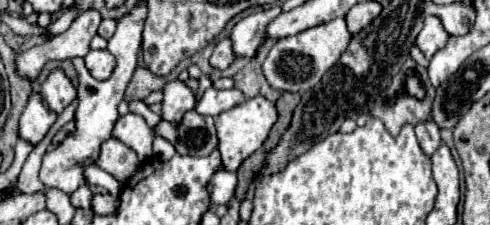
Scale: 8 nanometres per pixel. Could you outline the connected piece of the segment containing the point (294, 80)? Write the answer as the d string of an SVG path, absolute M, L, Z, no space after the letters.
M336 18L328 24L308 28L296 36L280 38L272 46L272 50L268 52L268 58L262 64L264 76L274 90L304 94L312 86L316 86L320 82L320 78L340 60L340 54L344 54L344 50L348 48L350 38L352 38L352 34L348 32L344 18Z

